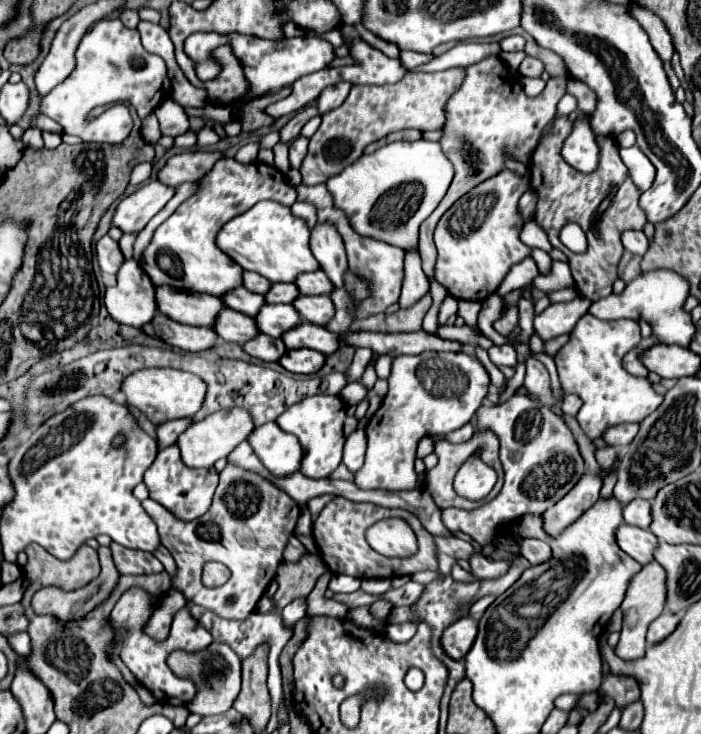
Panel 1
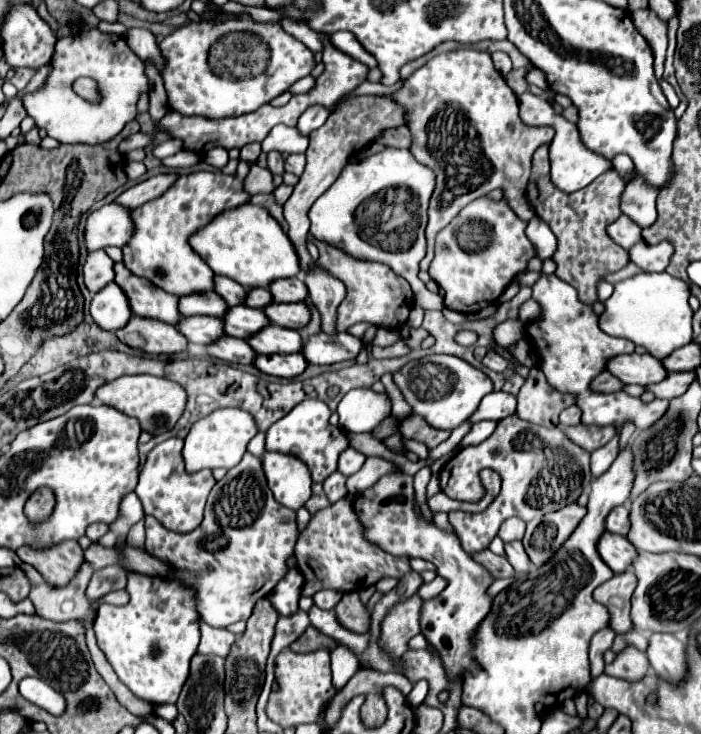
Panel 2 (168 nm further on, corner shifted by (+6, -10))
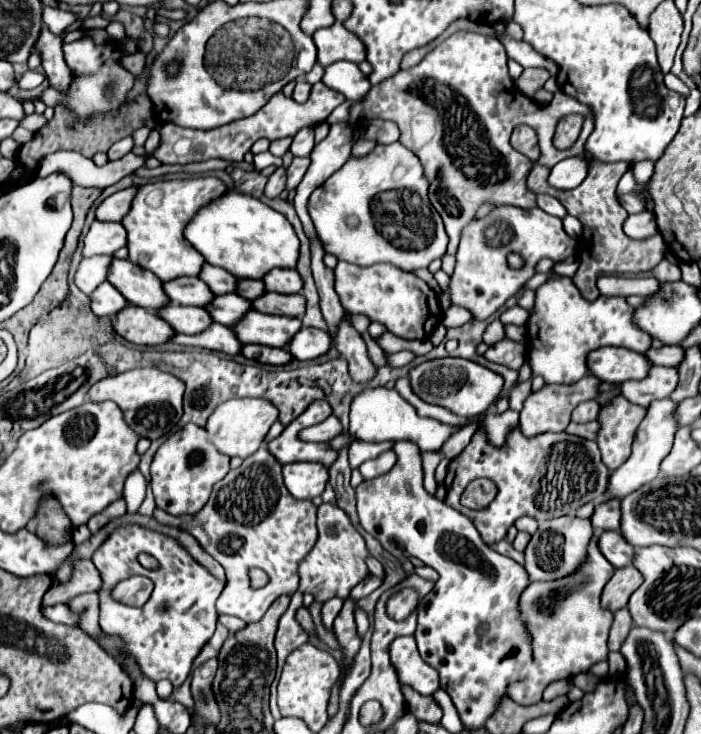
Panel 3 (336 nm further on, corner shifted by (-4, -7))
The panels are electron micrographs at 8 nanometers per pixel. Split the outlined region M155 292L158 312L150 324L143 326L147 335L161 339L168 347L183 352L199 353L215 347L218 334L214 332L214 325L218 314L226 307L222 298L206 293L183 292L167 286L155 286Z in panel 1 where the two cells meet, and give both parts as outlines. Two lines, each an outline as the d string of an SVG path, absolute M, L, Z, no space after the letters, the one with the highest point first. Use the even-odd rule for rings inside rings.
M155 286L158 312L183 325L214 328L224 310L222 298L206 293L183 292L167 286Z
M160 312L156 313L150 324L143 326L143 330L147 335L161 339L168 347L190 353L212 349L218 339L214 328L183 325Z

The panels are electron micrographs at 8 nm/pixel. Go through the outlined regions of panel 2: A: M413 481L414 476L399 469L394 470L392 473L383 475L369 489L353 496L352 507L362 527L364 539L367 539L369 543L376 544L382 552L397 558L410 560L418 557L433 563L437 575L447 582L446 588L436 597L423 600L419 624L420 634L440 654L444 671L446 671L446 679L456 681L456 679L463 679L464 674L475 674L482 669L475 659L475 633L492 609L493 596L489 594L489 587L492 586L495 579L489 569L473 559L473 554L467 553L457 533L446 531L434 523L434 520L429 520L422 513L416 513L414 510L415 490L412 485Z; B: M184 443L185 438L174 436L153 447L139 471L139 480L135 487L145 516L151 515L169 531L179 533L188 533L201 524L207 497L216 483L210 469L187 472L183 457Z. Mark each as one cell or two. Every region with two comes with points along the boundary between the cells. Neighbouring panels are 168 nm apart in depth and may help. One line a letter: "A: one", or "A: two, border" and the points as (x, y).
A: one
B: one

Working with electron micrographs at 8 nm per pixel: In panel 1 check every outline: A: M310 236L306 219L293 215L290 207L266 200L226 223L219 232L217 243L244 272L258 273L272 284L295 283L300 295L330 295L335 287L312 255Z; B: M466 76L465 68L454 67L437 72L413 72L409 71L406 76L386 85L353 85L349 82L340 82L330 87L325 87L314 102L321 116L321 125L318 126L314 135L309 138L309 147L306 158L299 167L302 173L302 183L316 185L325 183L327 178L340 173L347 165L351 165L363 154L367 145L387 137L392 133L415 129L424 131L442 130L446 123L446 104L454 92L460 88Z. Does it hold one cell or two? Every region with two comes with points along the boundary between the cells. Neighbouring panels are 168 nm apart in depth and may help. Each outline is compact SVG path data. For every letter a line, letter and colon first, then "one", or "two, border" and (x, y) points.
A: two, border (320, 270), (303, 272), (295, 282)
B: two, border (353, 85), (338, 106), (320, 115)

